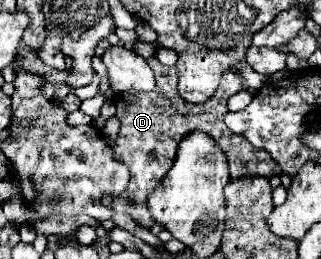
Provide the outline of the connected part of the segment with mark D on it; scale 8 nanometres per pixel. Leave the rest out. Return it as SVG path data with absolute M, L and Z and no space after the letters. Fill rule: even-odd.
M160 66L156 68L156 88L152 92L124 94L124 96L116 96L114 100L118 110L116 118L120 120L120 132L112 150L114 150L114 158L118 162L124 162L130 170L130 184L124 192L130 204L124 208L124 212L130 214L142 226L152 226L152 220L146 208L146 200L150 192L160 184L160 180L172 168L180 140L194 130L200 130L212 136L214 144L226 154L230 168L238 168L238 172L258 174L264 178L280 176L280 166L272 160L272 156L268 156L264 150L254 150L248 144L248 140L228 132L228 126L224 124L224 116L230 112L224 106L228 96L220 94L210 98L204 104L188 104L186 100L180 100L180 94L176 92L176 88L178 88L176 68Z

